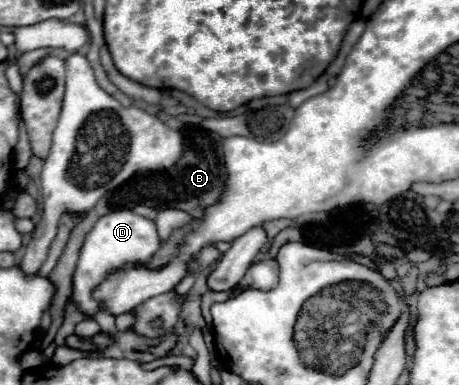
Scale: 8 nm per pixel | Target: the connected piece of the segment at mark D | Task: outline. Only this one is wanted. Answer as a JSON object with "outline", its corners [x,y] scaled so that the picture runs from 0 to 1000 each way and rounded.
{"outline":[[[277,540],[253,543],[222,561],[205,582],[205,592],[187,608],[187,623],[174,644],[174,670],[157,717],[161,743],[157,743],[153,779],[166,790],[166,800],[183,821],[200,826],[222,800],[222,790],[205,779],[205,748],[222,738],[222,727],[231,727],[231,717],[240,717],[248,696],[266,696],[261,686],[322,686],[331,665],[340,660],[344,634],[349,634],[349,618],[344,618],[336,571],[292,556],[285,543]]]}

